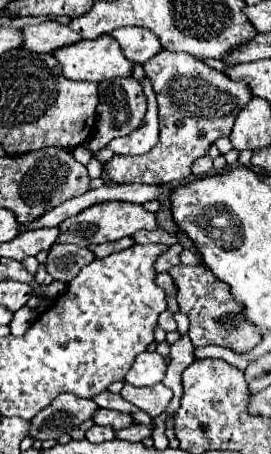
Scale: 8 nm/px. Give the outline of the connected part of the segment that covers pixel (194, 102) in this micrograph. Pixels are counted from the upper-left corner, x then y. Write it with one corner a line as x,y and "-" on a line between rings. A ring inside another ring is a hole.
161,50
143,64
143,70
153,84
159,104
159,142
145,156
113,156
105,168
117,184
165,184
185,180
191,176
191,164
209,154
217,138
231,132
239,110
253,94
243,82
227,78
223,72
205,66
191,54

